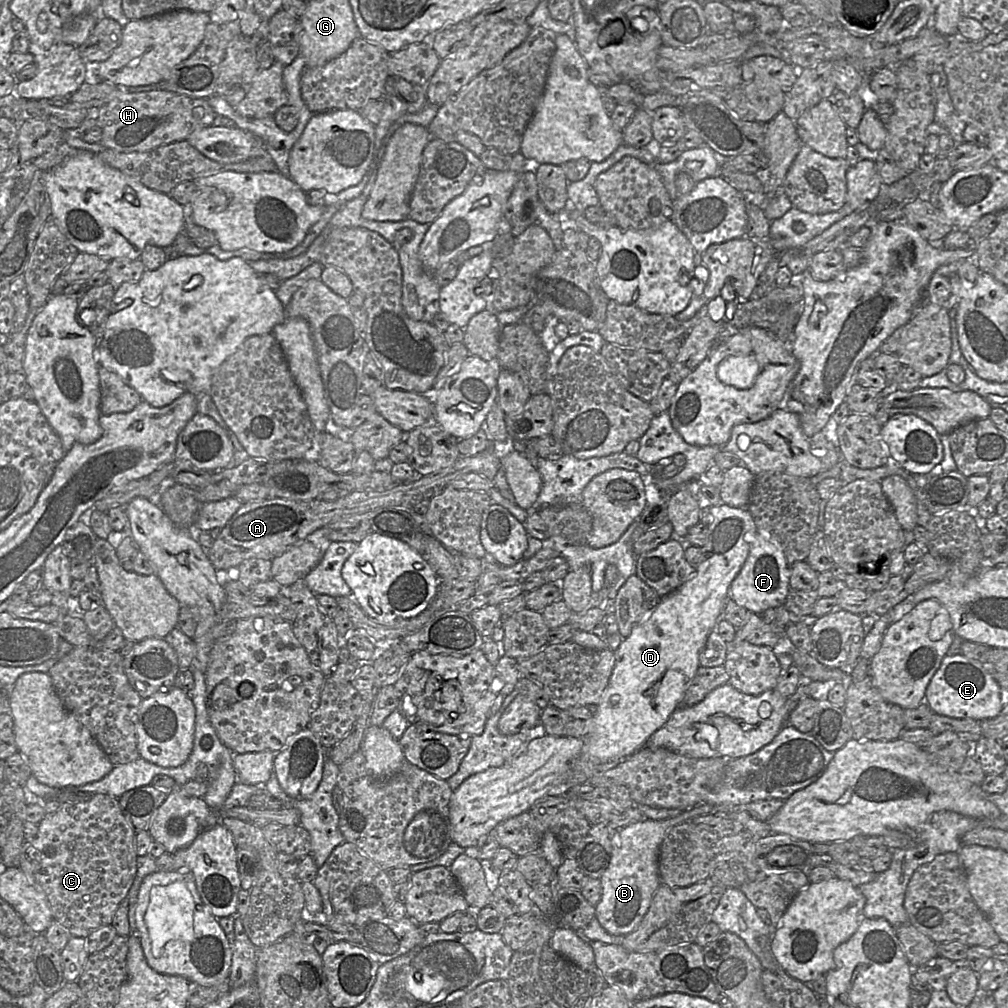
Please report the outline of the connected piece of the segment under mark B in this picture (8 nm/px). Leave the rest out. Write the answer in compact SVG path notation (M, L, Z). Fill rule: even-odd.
M646 818L617 829L612 839L612 856L608 868L600 878L602 896L595 906L595 917L612 935L627 935L641 922L649 909L652 898L660 886L659 852L670 819Z

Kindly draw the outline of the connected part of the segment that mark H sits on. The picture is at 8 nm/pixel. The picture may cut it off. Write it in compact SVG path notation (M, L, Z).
M162 89L122 92L99 107L95 117L102 129L100 144L117 152L147 152L161 145L186 140L197 129L212 125L217 114L205 98Z

